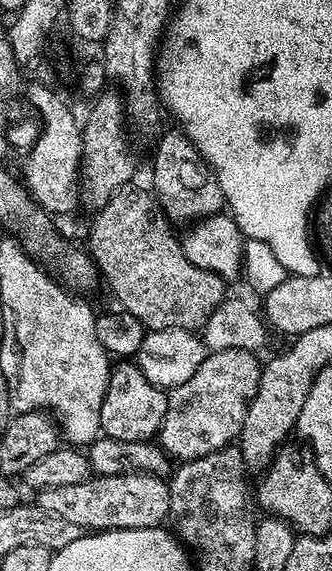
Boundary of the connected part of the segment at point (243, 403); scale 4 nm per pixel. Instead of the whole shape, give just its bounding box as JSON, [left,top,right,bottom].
[156,350,263,463]

